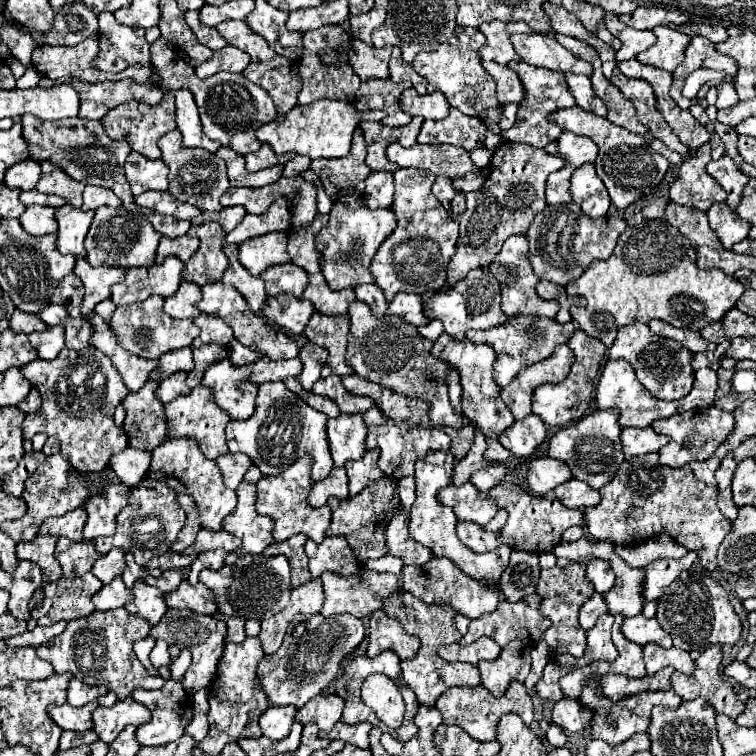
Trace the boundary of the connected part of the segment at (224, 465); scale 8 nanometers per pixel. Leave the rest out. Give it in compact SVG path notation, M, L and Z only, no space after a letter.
M227 453L223 457L217 459L217 465L219 469L223 471L223 477L225 477L225 485L229 489L237 489L237 485L243 481L243 475L245 471L253 465L251 459L243 453Z

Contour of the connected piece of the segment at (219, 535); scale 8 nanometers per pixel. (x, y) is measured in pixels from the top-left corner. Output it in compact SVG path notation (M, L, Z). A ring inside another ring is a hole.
M201 529L193 543L193 551L201 553L201 551L209 551L209 549L219 549L219 547L225 551L235 551L239 545L241 545L241 541L223 529L221 531Z

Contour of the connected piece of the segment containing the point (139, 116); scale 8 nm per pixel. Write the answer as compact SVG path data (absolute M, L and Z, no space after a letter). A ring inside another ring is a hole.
M165 93L157 105L147 105L147 103L137 103L137 101L121 103L119 107L111 109L103 117L101 123L103 123L103 127L111 139L117 139L117 141L123 139L131 145L133 151L137 151L149 159L159 159L161 157L161 151L157 145L159 137L177 127L175 125L175 97L171 93Z

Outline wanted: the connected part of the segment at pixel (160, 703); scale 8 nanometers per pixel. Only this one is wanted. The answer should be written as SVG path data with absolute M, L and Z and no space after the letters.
M169 677L169 681L159 689L159 691L147 691L147 689L135 689L131 693L131 697L139 703L143 703L149 711L151 711L151 721L141 725L137 729L137 741L141 745L167 745L171 741L177 741L185 727L191 723L193 719L193 709L191 709L191 695L187 695L183 691L181 681L175 681L173 677Z

